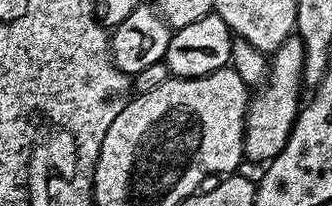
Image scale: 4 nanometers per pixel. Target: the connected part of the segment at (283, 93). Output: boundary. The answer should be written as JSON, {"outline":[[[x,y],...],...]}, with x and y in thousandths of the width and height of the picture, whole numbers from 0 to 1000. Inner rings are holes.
{"outline":[[[877,184],[858,194],[831,248],[807,311],[807,364],[798,408],[762,451],[750,529],[741,549],[741,665],[735,670],[738,772],[810,786],[855,728],[886,592],[898,578],[904,485],[898,442],[916,427],[910,403],[910,325],[916,320],[916,223],[907,194]]]}

